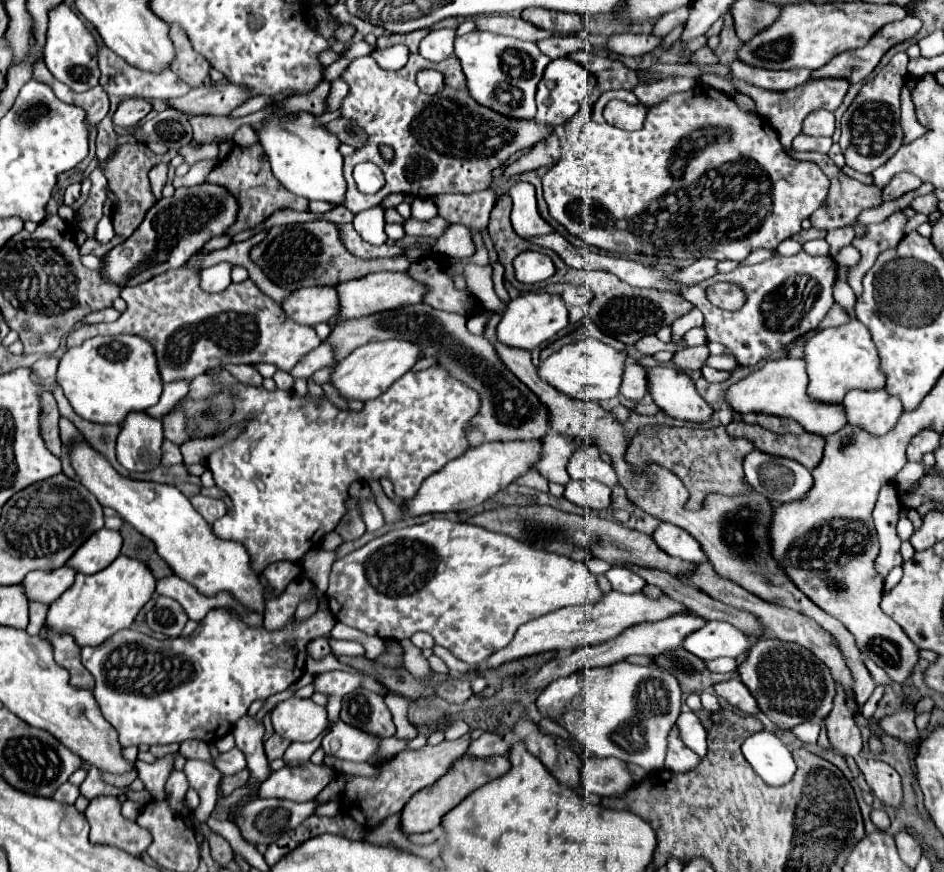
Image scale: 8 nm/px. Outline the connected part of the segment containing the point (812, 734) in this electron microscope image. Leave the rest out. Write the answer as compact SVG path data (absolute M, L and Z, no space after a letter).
M801 723L793 729L793 733L805 741L805 743L817 743L817 737L819 737L819 725L817 723Z

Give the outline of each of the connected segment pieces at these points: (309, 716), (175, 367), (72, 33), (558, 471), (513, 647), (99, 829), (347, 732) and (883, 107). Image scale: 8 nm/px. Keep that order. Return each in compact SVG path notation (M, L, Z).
M299 697L279 703L271 713L271 723L275 733L291 741L313 741L329 727L325 707Z
M183 265L179 269L169 269L137 287L125 287L121 291L121 297L127 303L127 311L113 323L85 325L75 329L67 337L67 347L75 347L83 343L87 337L95 337L95 335L117 335L117 333L141 335L153 343L159 361L159 373L165 383L175 379L193 379L197 375L203 375L207 369L219 367L221 363L271 363L281 371L291 371L293 365L297 365L297 361L305 357L305 353L319 347L321 341L313 327L303 327L287 319L281 313L279 303L263 295L249 278L240 283L231 283L221 293L205 293L199 281L201 281L201 267Z
M57 5L57 9L49 11L49 27L45 39L45 65L53 73L53 77L65 83L69 89L83 93L99 83L99 67L97 67L97 43L83 21L65 5Z
M559 433L545 435L541 439L541 453L533 465L533 471L543 475L547 481L565 485L571 479L567 473L567 463L571 455L583 445L583 441L569 441L569 437L561 437Z
M611 591L611 593L603 595L603 599L595 605L557 609L553 613L547 613L545 617L539 617L539 619L533 619L533 621L521 625L517 629L513 641L505 649L499 649L497 653L493 653L493 657L487 657L481 665L465 665L441 645L435 645L433 653L445 661L445 665L449 667L451 673L463 675L463 673L481 671L481 669L497 669L503 663L517 661L517 659L523 659L523 657L529 657L529 655L539 655L539 653L545 653L545 651L559 651L559 649L573 651L573 649L583 647L583 645L605 643L605 641L617 637L623 629L627 629L631 625L637 625L637 623L643 623L643 621L659 621L659 619L665 619L669 615L683 613L683 611L687 611L687 607L669 599L669 597L647 599L643 593L625 595L625 593L619 593L619 591Z
M99 795L91 799L85 817L91 823L91 843L113 845L131 855L141 855L151 843L147 829L141 829L135 821L121 815L121 803L117 797Z
M341 719L333 723L331 731L323 737L321 747L325 753L347 761L369 761L379 749L381 737L369 737L353 725L345 725Z
M899 51L891 57L891 61L863 85L861 93L853 99L841 119L841 151L845 155L845 163L859 173L871 173L873 169L881 167L887 159L891 159L897 149L901 147L901 125L899 125L899 93L901 85L907 79L907 53Z

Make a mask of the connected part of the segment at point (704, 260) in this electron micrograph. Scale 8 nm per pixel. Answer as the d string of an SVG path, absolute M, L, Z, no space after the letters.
M701 257L701 259L697 259L695 263L691 263L689 267L685 267L685 269L677 275L677 279L679 279L681 283L685 281L685 285L691 285L691 283L703 281L703 279L715 275L715 273L717 273L717 261L713 261L713 259L709 259L709 257Z

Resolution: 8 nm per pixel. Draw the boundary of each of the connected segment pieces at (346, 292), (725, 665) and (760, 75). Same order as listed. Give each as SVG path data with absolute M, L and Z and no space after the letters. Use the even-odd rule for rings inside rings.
M379 271L379 273L365 275L361 279L345 281L341 285L335 285L335 289L337 289L337 295L339 295L339 311L329 321L331 325L337 325L337 323L347 321L347 319L361 319L361 317L369 317L373 313L421 303L423 293L425 293L425 287L421 283L413 281L407 273L391 273L391 271Z
M713 659L713 661L705 663L705 665L707 665L707 669L713 671L713 673L731 673L731 671L737 669L735 659Z
M733 61L731 71L737 79L753 85L753 87L761 87L761 89L769 89L769 91L789 91L795 89L797 85L803 85L809 79L809 69L789 69L789 71L767 71L767 69L757 69L757 67L749 67L741 61Z

